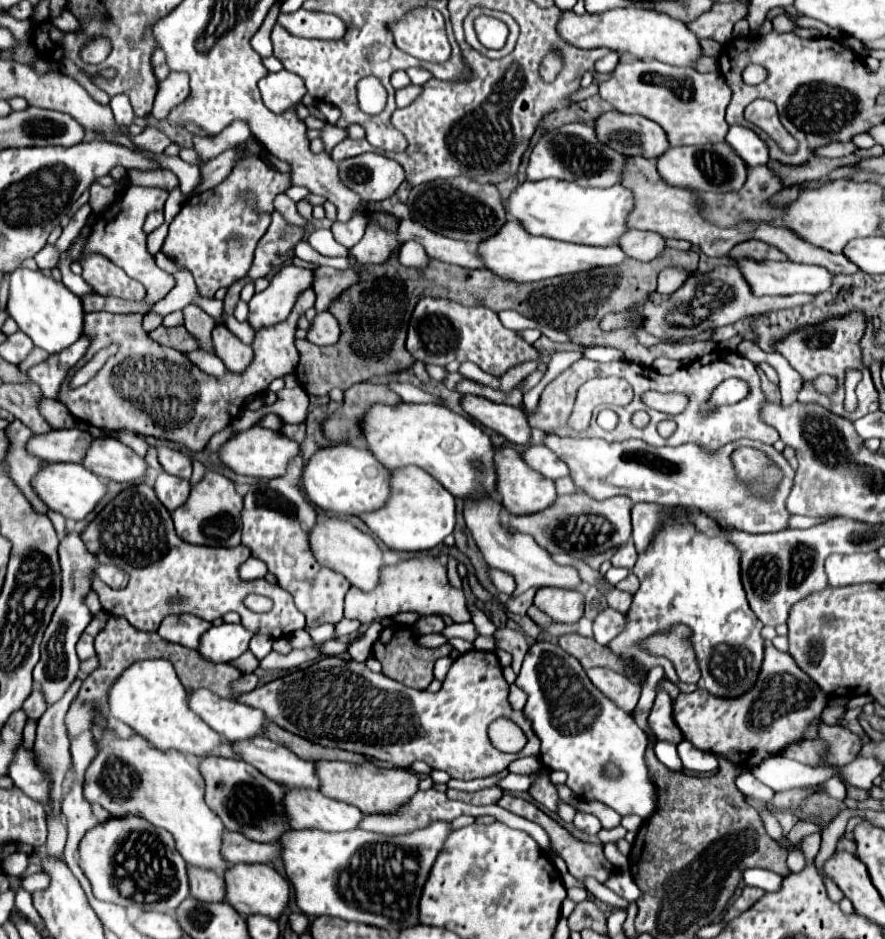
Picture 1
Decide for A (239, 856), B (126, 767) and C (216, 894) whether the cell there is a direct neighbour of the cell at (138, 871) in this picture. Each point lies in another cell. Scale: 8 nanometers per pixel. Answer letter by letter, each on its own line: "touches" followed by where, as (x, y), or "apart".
A: apart
B: touches (157, 827)
C: touches (188, 880)

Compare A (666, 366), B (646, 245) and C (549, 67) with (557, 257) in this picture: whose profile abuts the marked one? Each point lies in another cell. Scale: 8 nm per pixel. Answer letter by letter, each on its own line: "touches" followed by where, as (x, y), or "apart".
A: apart
B: touches (623, 251)
C: apart

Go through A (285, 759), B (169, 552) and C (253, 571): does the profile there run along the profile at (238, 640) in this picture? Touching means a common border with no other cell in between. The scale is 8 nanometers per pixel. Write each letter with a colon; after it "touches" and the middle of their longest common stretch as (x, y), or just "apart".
A: apart
B: touches (247, 628)
C: apart

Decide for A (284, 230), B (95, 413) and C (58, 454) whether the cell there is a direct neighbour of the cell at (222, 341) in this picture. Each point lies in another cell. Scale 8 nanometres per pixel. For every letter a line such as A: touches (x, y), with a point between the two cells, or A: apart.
A: apart
B: touches (247, 366)
C: apart

